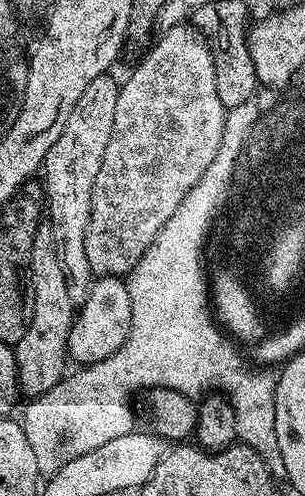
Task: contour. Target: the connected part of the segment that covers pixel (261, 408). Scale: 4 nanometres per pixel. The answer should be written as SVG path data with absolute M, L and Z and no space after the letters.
M255 98L249 102L241 102L241 106L227 109L221 146L213 156L213 162L201 176L201 182L197 182L197 186L193 186L193 190L185 194L173 218L169 218L169 222L161 226L157 238L149 246L149 250L145 250L141 262L126 277L129 302L133 302L133 322L129 338L121 346L121 350L101 362L80 367L76 376L64 375L61 383L53 386L53 390L34 397L28 403L31 405L24 410L23 416L21 415L21 423L25 438L29 438L29 446L33 446L40 477L50 478L59 468L79 455L89 454L91 450L96 450L113 438L136 431L131 399L134 398L135 392L142 393L152 388L168 388L192 398L202 397L212 390L222 390L233 406L238 439L259 453L267 461L272 473L282 474L285 470L285 462L281 462L281 446L277 446L277 425L274 423L276 373L271 370L258 372L259 368L255 366L243 369L243 360L239 357L240 349L228 339L224 329L217 323L209 303L209 285L204 282L203 276L199 276L199 244L203 244L207 220L211 220L211 212L215 212L215 204L219 204L219 196L223 196L223 188L227 188L227 176L231 176L231 164L235 164L239 140L247 136L247 128L251 128L251 123L258 122L260 115L261 107L259 108L258 99Z

